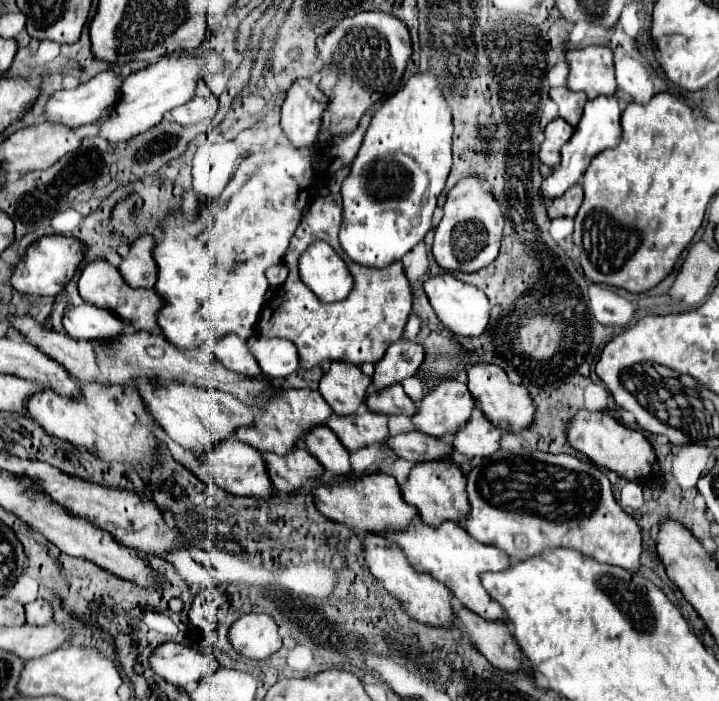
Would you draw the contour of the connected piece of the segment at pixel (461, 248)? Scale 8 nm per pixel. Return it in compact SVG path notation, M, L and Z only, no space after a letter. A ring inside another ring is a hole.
M462 178L450 192L444 204L444 216L434 234L432 254L438 266L444 270L458 270L458 272L476 272L494 262L500 250L502 226L504 218L500 214L498 202L492 198L490 192L482 190L480 178Z

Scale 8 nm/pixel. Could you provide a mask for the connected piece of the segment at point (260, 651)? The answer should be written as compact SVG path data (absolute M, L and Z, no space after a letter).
M244 614L230 626L232 648L252 660L266 660L280 650L282 638L278 636L276 622L266 614Z

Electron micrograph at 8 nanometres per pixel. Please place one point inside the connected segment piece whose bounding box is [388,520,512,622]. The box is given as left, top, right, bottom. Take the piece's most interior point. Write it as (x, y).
(449, 554)

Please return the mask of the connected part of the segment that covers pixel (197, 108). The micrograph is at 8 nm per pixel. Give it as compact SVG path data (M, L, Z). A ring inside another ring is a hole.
M200 82L200 86L196 86L192 102L174 108L170 114L178 124L188 126L202 120L210 120L216 114L216 110L218 110L218 98L210 92L210 88L204 82Z

